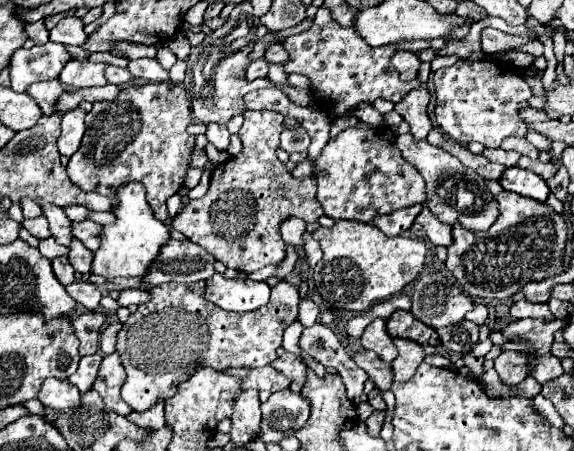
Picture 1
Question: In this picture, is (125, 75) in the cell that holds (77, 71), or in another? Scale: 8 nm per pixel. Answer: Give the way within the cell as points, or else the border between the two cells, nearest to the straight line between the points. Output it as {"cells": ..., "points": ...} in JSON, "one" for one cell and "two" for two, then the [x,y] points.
{"cells":"two","points":[[108,65],[105,70],[105,78],[108,80],[108,83]]}

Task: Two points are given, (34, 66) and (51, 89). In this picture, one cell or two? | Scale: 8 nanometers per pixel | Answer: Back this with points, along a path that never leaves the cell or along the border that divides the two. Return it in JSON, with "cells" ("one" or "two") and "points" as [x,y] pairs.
{"cells":"two","points":[[25,92],[25,90],[28,87],[30,87],[31,84],[39,83],[43,80],[59,79]]}

